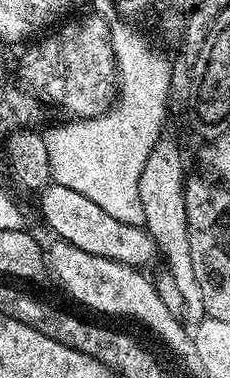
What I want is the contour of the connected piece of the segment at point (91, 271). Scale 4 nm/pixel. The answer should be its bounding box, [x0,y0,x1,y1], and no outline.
[45,241,196,358]

